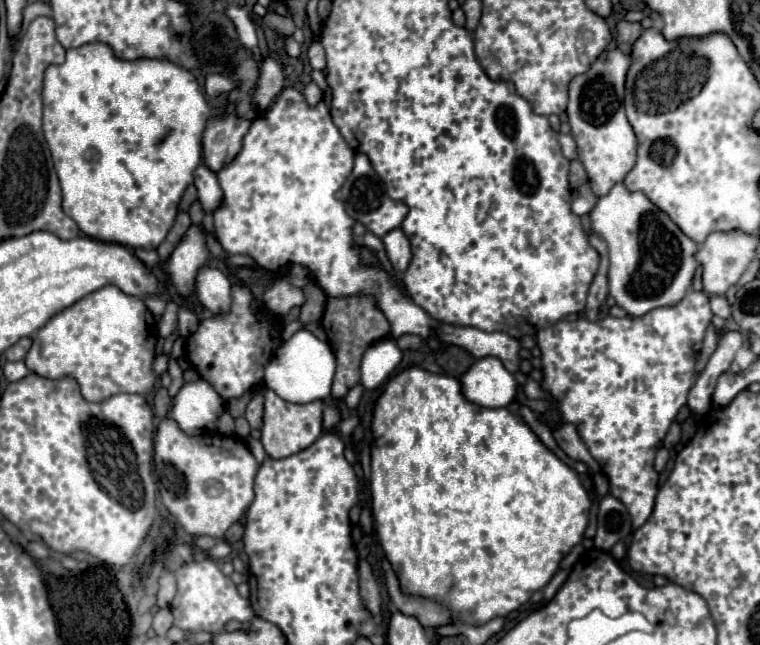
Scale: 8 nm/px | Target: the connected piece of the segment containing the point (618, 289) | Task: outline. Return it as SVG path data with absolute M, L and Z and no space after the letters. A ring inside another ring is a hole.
M616 183L608 195L598 199L590 219L592 231L608 245L608 285L616 305L632 317L642 317L656 307L672 307L684 299L698 267L694 259L698 245L644 193L632 193L624 183Z

